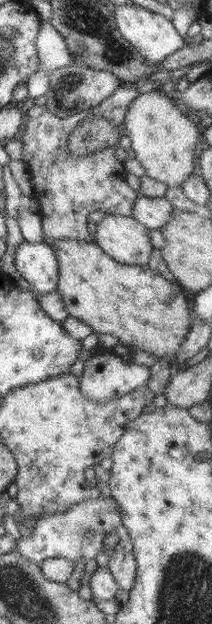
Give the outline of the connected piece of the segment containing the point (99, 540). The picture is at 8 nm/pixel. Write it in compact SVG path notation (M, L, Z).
M113 496L89 497L64 513L43 513L36 517L29 523L31 535L19 538L17 550L23 557L38 564L51 557L61 557L76 564L79 559L83 561L100 556L105 537L113 533L119 525L123 525L123 517Z

